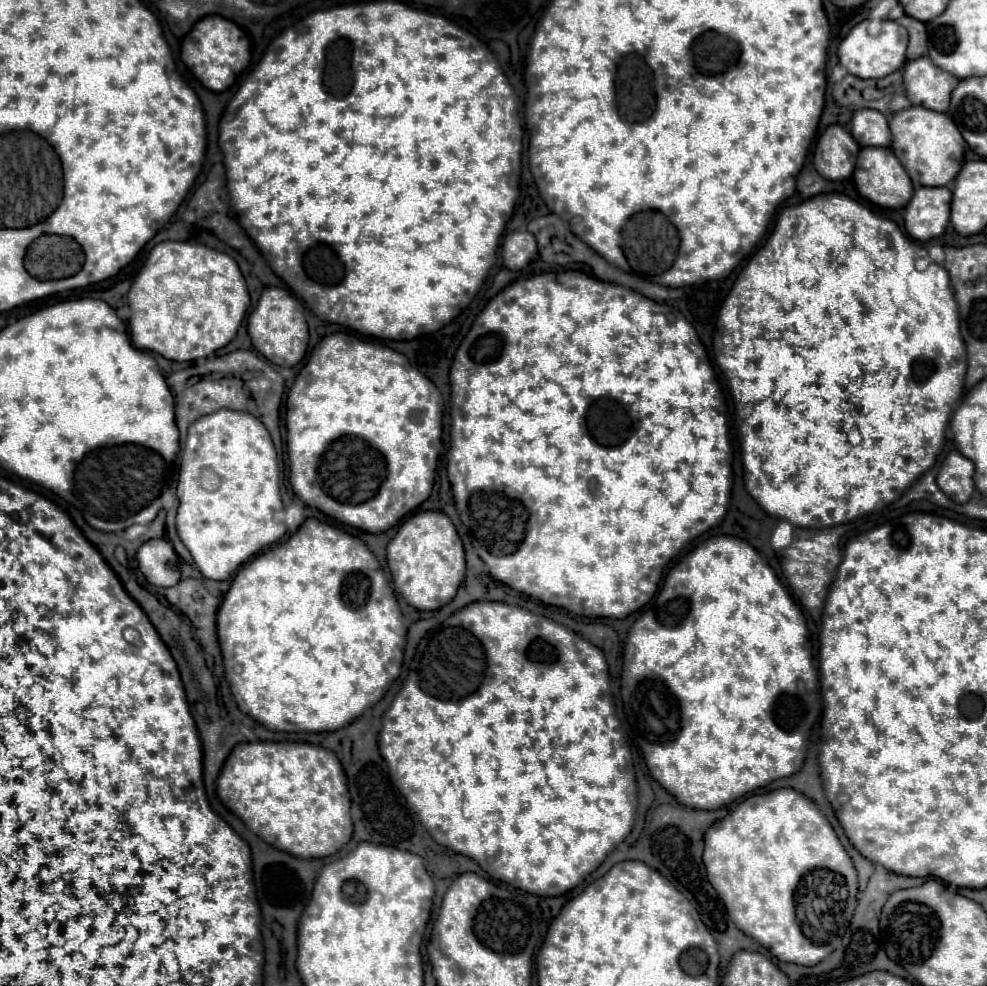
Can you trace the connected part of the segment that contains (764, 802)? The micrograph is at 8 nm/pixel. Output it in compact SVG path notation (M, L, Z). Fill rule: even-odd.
M778 788L774 792L768 794L754 794L750 798L746 798L744 802L740 802L728 816L724 816L722 820L716 820L704 834L704 866L706 866L706 876L710 880L710 884L714 886L714 890L718 892L718 896L722 898L730 918L734 920L734 924L750 938L754 938L756 942L760 942L764 948L768 948L778 960L782 962L794 962L794 964L802 964L802 966L814 966L820 960L824 960L830 952L834 952L840 944L842 944L842 930L846 930L852 912L856 908L856 870L852 864L852 858L848 856L848 852L844 850L844 846L840 844L836 832L832 830L832 826L828 824L828 820L820 814L818 806L806 798L804 794L792 790L792 788Z

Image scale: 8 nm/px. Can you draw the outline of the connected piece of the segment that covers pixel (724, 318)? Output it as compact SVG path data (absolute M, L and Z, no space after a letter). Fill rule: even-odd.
M838 192L818 194L796 206L784 208L772 234L742 268L732 290L728 292L724 306L720 308L718 326L722 334L714 340L714 358L728 380L736 418L740 420L738 432L742 436L746 490L770 516L784 518L800 528L824 528L850 522L894 502L934 464L944 442L944 428L950 420L952 408L962 396L966 346L960 336L958 304L954 300L948 272L931 261L922 244L902 234L896 222L876 216L870 208Z

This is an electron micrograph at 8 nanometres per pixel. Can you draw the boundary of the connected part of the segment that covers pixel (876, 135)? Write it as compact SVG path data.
M856 110L850 122L850 132L860 146L890 146L888 120L878 110Z

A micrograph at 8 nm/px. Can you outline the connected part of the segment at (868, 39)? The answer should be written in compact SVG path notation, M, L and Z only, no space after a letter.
M864 20L850 30L850 34L838 46L838 58L840 58L840 64L858 78L884 78L904 66L908 34L894 20L882 20L880 34L870 34L868 22L870 20Z

